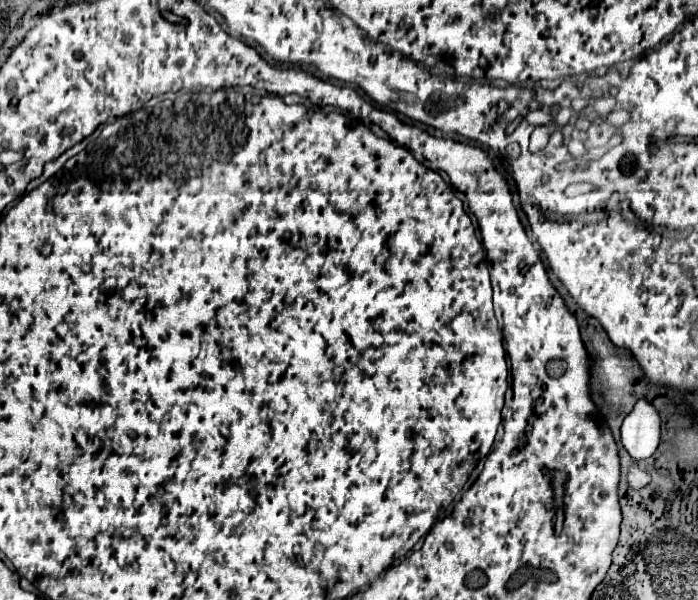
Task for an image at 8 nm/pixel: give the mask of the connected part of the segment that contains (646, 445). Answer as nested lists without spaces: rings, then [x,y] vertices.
[[[641,398],[624,419],[620,427],[620,441],[634,463],[656,451],[660,441],[660,417],[645,398]]]

